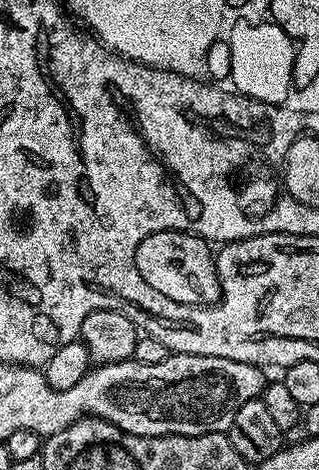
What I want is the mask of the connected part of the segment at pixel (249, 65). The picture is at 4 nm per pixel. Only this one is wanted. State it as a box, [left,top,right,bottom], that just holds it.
[229,19,297,105]

